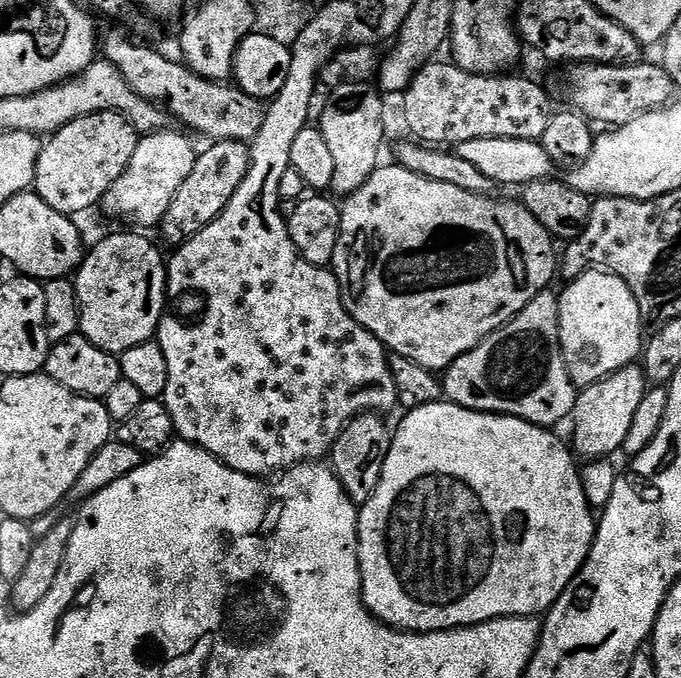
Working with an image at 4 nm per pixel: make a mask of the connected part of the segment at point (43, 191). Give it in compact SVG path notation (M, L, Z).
M95 112L74 118L74 122L62 126L41 143L34 191L46 206L54 206L54 210L67 216L79 217L79 212L88 212L95 204L97 207L106 190L118 182L122 170L130 166L139 137L127 116L120 112Z

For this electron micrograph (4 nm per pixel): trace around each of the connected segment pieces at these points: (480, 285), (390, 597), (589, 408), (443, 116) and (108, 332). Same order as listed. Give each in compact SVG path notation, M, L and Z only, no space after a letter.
M381 166L351 196L343 201L340 209L340 233L338 246L334 250L334 258L330 265L336 273L336 281L340 284L340 299L344 301L344 309L352 313L352 317L363 328L370 330L384 343L389 353L405 356L418 366L428 368L431 372L443 373L459 356L474 350L474 346L482 343L494 330L498 330L506 322L513 320L523 308L529 304L539 292L545 291L548 284L558 272L558 252L552 249L553 237L540 225L538 218L526 210L523 203L512 200L495 200L495 195L479 196L474 192L458 190L458 186L446 186L446 182L438 182L430 178L422 178L410 170L399 166Z
M437 402L435 404L427 404L426 406L418 406L403 413L404 421L397 428L394 428L392 445L384 459L382 466L382 478L378 482L378 490L374 490L374 494L359 509L358 515L360 525L358 526L358 562L360 563L360 595L364 598L364 605L372 611L372 615L384 624L389 624L391 628L398 628L401 632L445 632L451 628L465 628L466 626L474 626L482 622L490 622L497 620L503 616L522 616L525 618L536 618L541 614L547 613L552 603L564 593L566 586L570 586L570 582L578 574L578 570L586 562L586 558L592 549L592 543L596 537L597 521L594 519L594 509L586 502L586 494L582 490L582 482L578 471L578 460L574 455L573 449L567 443L564 444L555 436L555 431L549 430L547 427L539 424L532 424L529 420L519 420L517 416L497 416L490 412L475 412L469 408L463 408L451 402Z
M629 366L594 382L577 395L576 408L571 419L576 420L576 433L570 439L571 447L577 457L589 461L611 457L611 452L619 453L626 442L626 434L630 434L630 426L634 422L634 414L648 393L650 381L644 375L643 367Z
M429 62L421 68L410 86L402 94L404 100L404 120L413 137L419 143L429 146L455 146L471 140L486 138L510 138L511 140L540 141L546 134L546 125L550 123L554 105L548 101L544 88L532 80L523 80L513 74L481 74L467 72L458 67L455 62L436 64Z
M116 232L113 236L108 236L105 240L100 240L96 245L87 249L85 258L80 263L79 268L74 273L74 283L76 285L76 293L78 294L78 302L80 303L80 331L79 335L86 337L90 342L94 342L94 346L98 346L102 350L113 354L119 354L130 350L130 346L142 346L142 342L153 339L156 330L160 326L160 319L166 315L164 308L164 300L168 296L168 269L166 267L166 256L163 256L150 241L144 236L139 236L136 232Z

